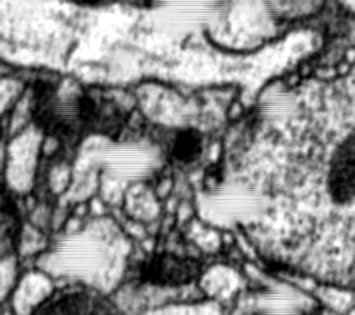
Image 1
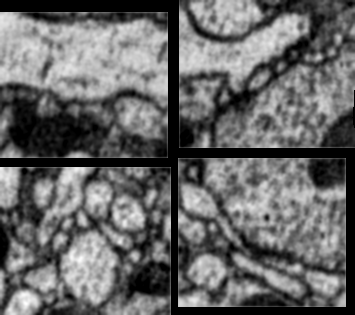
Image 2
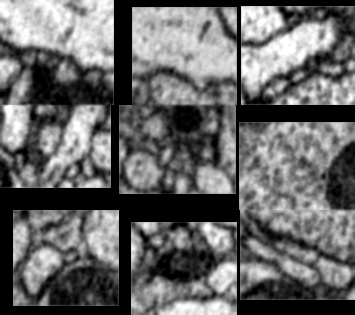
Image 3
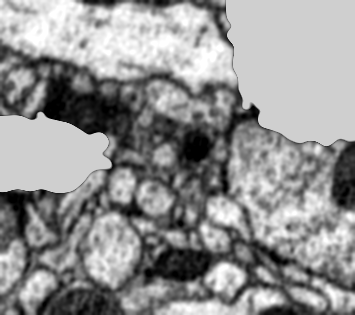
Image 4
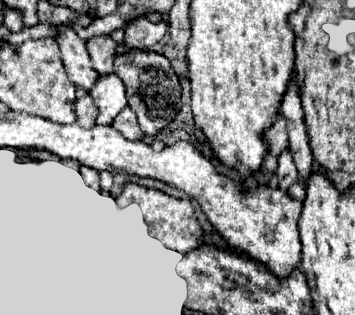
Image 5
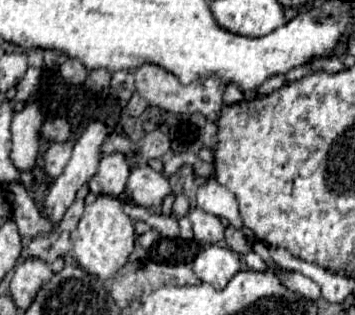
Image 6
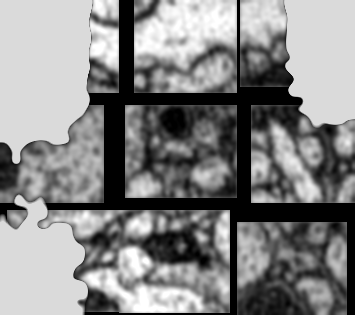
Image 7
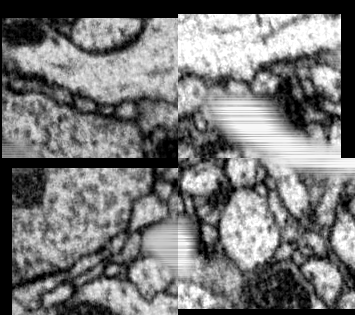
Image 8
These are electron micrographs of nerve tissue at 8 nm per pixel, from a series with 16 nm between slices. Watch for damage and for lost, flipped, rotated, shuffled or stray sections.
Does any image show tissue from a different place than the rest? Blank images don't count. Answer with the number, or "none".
5

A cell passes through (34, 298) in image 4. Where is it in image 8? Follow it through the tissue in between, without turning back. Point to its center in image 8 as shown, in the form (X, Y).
(323, 271)

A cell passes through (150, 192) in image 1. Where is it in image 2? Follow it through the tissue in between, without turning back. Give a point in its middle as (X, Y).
(126, 216)

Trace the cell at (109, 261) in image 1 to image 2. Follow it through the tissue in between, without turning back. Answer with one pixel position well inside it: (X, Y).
(88, 267)

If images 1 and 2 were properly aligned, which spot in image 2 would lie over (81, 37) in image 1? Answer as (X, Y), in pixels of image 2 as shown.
(57, 54)

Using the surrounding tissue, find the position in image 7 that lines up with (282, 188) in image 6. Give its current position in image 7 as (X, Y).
(57, 181)

